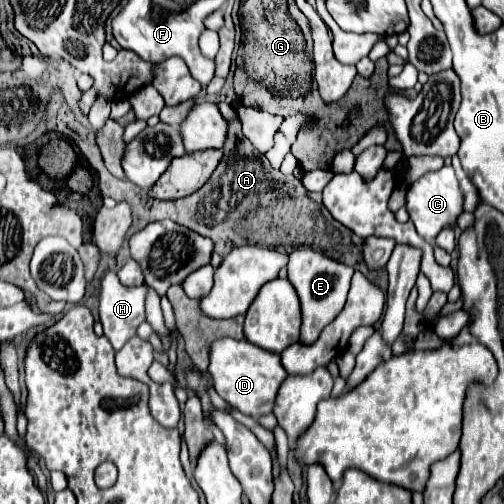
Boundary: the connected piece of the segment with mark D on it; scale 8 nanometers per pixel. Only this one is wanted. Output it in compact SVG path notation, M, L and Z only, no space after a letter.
M224 337L224 339L216 339L210 345L208 357L210 357L208 373L212 377L212 385L224 401L228 401L240 413L250 415L254 419L272 413L272 399L276 397L280 383L286 379L286 371L280 363L278 353L264 351L248 341Z

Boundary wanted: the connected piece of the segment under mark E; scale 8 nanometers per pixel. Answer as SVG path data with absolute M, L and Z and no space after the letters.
M310 247L294 249L288 255L286 269L288 269L288 281L294 285L296 295L300 299L300 309L302 309L300 343L312 345L318 339L320 331L342 311L354 269L344 263L338 263L318 251L312 251Z

